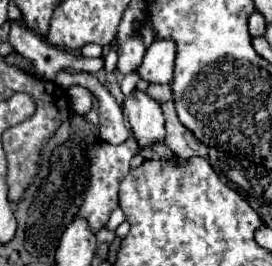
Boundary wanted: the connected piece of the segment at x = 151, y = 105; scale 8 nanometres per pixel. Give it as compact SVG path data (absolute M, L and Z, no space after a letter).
M134 89L124 101L124 113L128 115L132 133L140 145L154 145L164 137L164 115L160 103L146 95L146 91Z

